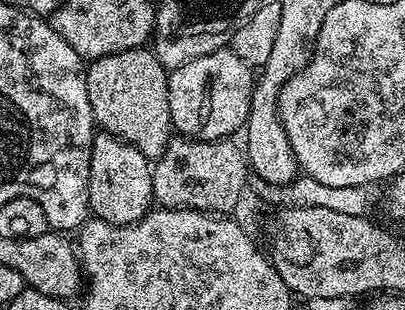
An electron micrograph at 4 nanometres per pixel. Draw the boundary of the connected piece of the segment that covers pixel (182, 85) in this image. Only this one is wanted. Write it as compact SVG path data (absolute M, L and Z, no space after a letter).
M231 49L207 53L203 57L195 57L183 65L172 68L169 71L169 104L174 132L178 136L199 141L229 139L236 131L238 134L247 121L249 107L253 105L254 80L254 68L247 66Z

